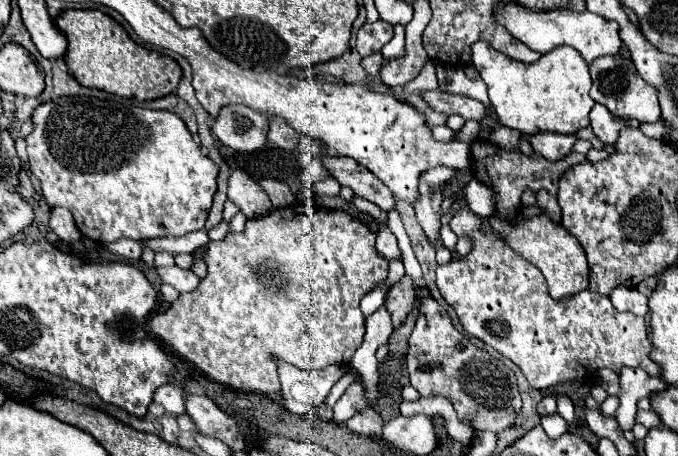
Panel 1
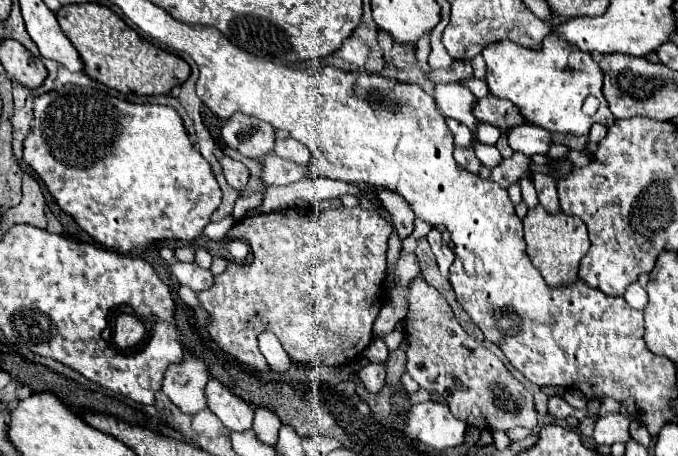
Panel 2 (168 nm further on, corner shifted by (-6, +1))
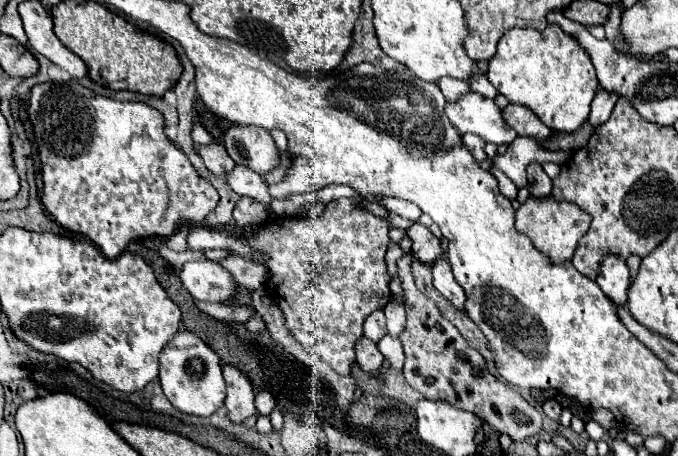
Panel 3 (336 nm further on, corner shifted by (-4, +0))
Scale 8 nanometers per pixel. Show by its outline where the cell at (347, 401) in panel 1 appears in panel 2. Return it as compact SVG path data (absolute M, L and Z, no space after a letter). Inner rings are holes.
M368 363L360 369L360 381L364 383L364 387L370 393L378 393L384 385L384 377L386 377L386 367L384 363Z

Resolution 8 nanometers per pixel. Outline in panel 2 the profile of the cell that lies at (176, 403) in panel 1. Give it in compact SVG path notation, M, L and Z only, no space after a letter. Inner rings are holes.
M188 353L180 363L174 363L166 369L162 391L182 413L196 415L208 407L204 393L208 381L208 365L198 355Z

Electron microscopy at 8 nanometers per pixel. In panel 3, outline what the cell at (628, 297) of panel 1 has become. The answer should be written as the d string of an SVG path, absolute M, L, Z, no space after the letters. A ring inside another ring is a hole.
M606 256L604 266L600 270L598 286L606 292L606 296L616 304L626 308L628 304L628 288L630 288L630 274L624 260L616 260L614 256Z

